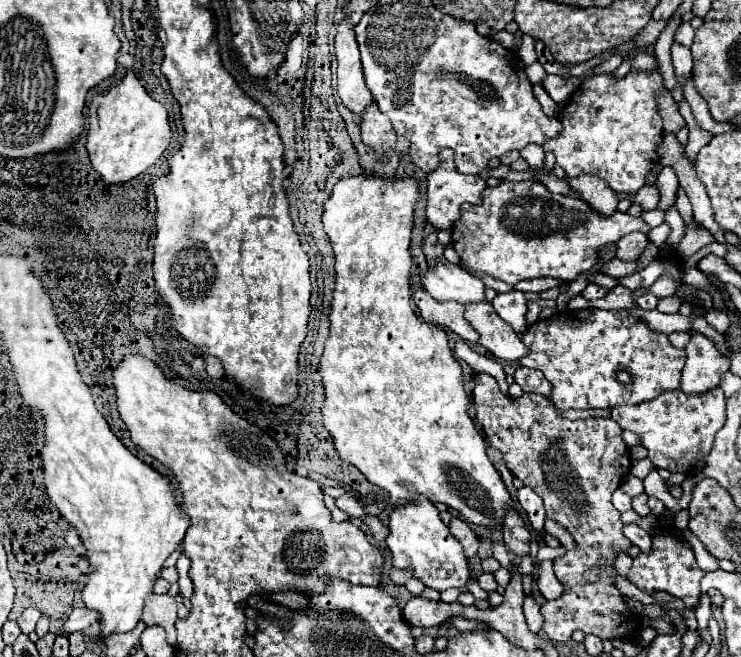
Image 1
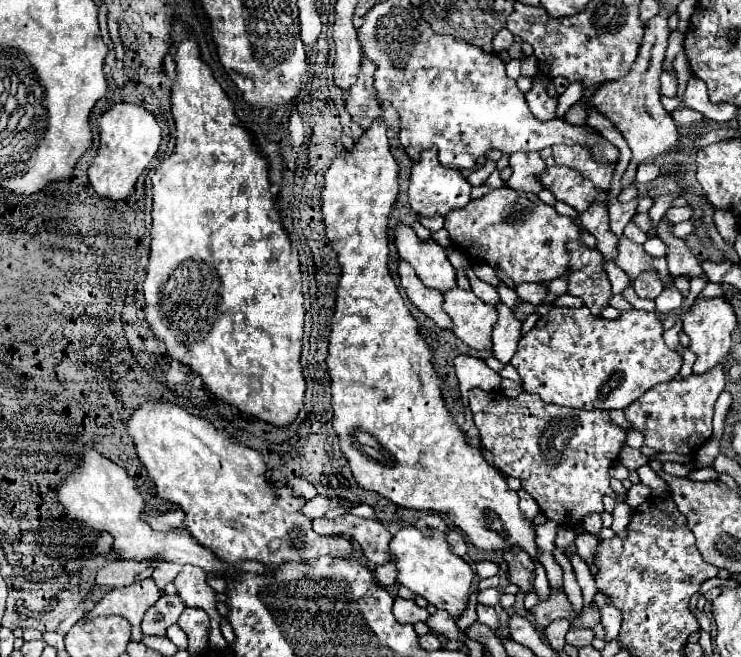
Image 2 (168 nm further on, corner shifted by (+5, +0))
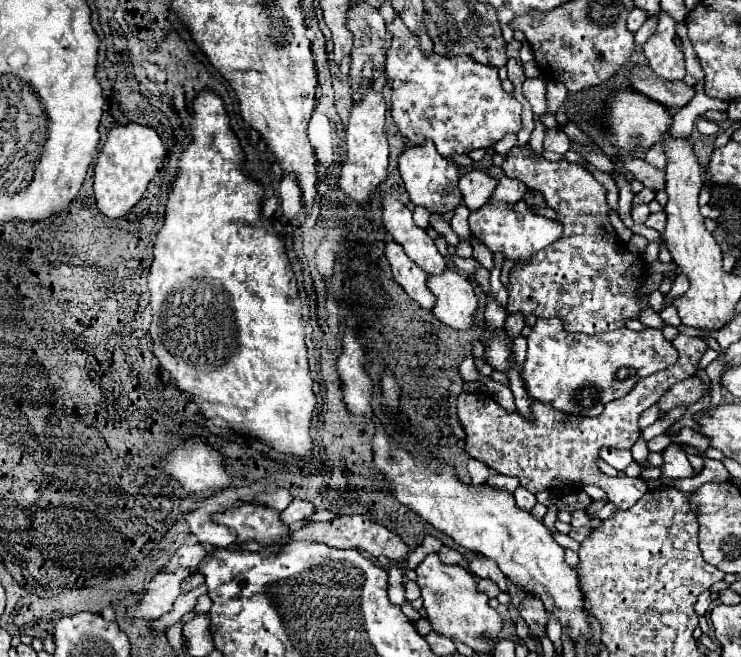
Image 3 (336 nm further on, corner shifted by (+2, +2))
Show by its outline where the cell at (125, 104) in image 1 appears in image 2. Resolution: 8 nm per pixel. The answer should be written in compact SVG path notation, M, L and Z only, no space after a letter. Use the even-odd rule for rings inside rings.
M113 103L101 117L97 119L99 125L99 149L93 155L89 165L89 181L97 195L109 199L125 199L133 189L137 177L149 165L153 155L161 145L161 127L157 119L141 105L135 103Z

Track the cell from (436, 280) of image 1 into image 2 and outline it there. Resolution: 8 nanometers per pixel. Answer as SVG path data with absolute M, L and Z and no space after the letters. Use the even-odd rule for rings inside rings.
M409 225L395 227L395 243L401 259L415 269L417 277L429 289L447 293L457 287L455 269L441 245L435 241L421 241Z

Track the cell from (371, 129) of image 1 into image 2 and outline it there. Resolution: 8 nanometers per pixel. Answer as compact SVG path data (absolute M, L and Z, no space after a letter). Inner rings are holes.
M363 61L357 85L351 87L351 91L345 95L351 121L357 123L363 131L367 131L371 123L381 119L383 115L383 109L377 103L377 91L373 87L373 71L375 65L371 61Z

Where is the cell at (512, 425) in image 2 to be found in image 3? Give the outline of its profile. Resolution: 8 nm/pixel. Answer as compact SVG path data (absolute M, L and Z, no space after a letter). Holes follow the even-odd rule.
M678 335L672 343L676 349L680 349L680 357L676 365L670 369L652 373L650 377L638 381L634 389L612 403L606 405L604 413L600 417L570 417L566 413L558 413L556 409L550 409L550 405L532 401L532 413L534 421L524 421L518 413L506 413L490 393L478 391L478 393L468 393L464 391L458 397L456 413L458 419L466 431L464 439L464 451L482 463L486 463L490 469L516 477L524 489L530 493L538 493L544 489L552 489L556 479L566 481L568 485L578 489L580 483L594 483L600 489L606 491L608 501L614 503L618 509L630 509L646 491L648 485L644 479L636 477L608 477L600 473L596 461L598 461L598 451L606 447L614 449L630 449L636 439L640 437L638 429L638 419L644 409L650 405L658 403L658 399L670 389L670 385L688 379L690 375L696 373L698 361L702 359L704 351L708 349L706 341L700 337L686 337Z

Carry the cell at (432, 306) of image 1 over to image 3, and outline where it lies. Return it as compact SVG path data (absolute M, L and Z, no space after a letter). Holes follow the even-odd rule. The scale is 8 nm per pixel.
M386 239L386 249L384 255L390 263L392 275L394 279L402 285L402 289L424 309L432 309L434 307L434 297L430 293L430 289L426 289L426 271L422 271L406 253L404 249L392 239Z

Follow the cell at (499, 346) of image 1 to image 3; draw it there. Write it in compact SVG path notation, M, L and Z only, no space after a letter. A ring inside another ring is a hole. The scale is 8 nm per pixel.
M448 267L442 275L428 275L426 285L436 297L432 307L434 317L452 329L472 329L474 313L478 313L478 297L466 275Z

